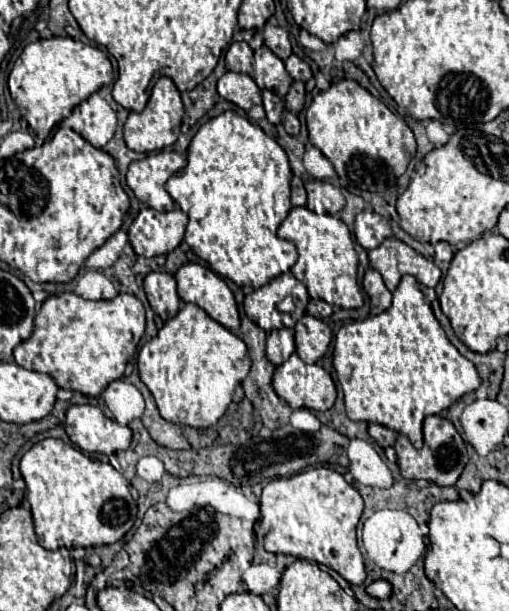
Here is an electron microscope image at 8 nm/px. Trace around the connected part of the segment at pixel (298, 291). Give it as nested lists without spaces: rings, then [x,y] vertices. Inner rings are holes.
[[[280,273],[272,281],[268,281],[264,287],[254,289],[244,299],[244,311],[246,315],[264,331],[278,329],[278,327],[294,327],[300,317],[306,313],[308,305],[308,291],[306,287],[292,275],[292,273]],[[292,295],[296,301],[296,313],[282,315],[276,313],[276,305],[286,297]]]

